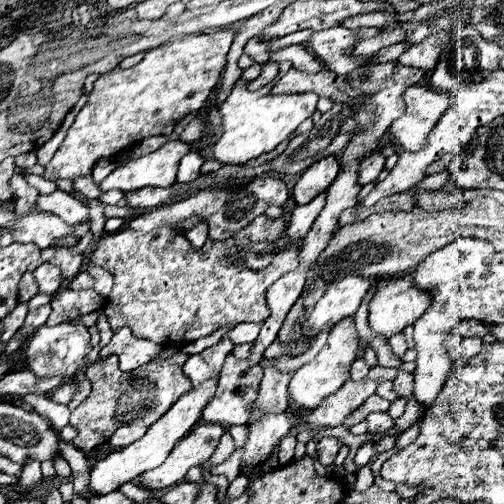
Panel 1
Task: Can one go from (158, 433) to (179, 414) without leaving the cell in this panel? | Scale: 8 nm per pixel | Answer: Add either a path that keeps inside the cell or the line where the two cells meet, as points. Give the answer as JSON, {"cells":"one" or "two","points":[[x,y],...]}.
{"cells":"one","points":[[168,425]]}

